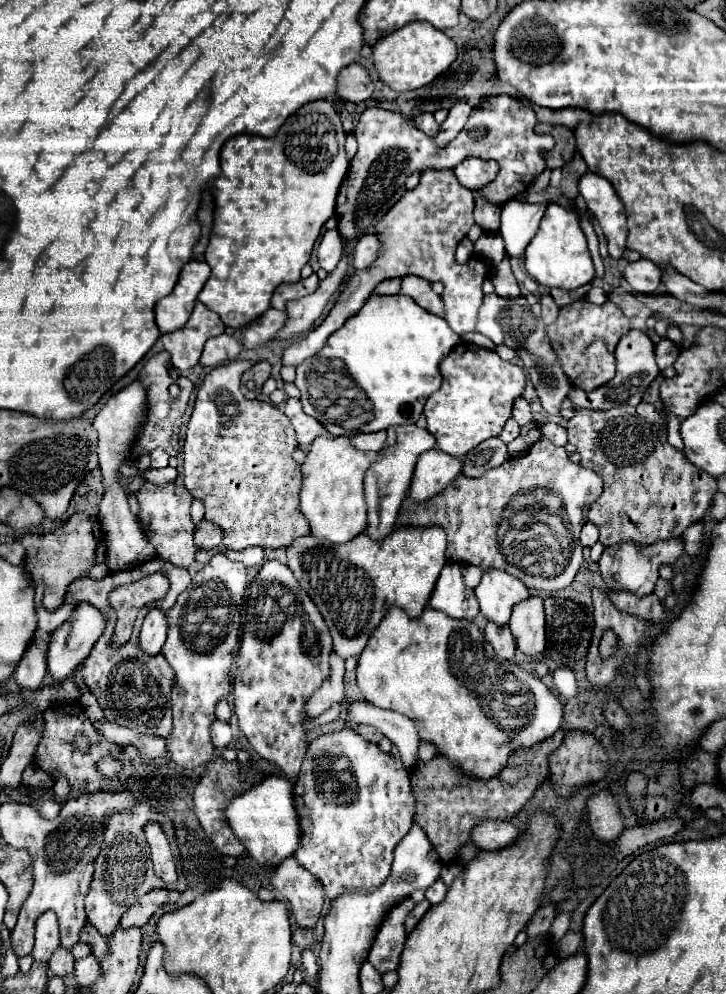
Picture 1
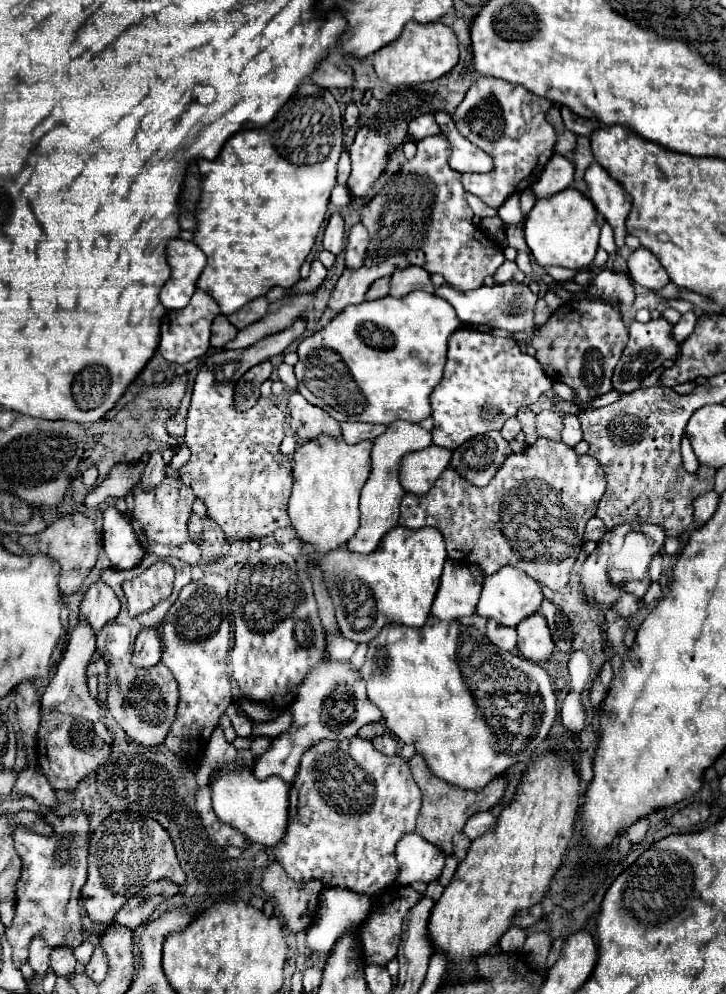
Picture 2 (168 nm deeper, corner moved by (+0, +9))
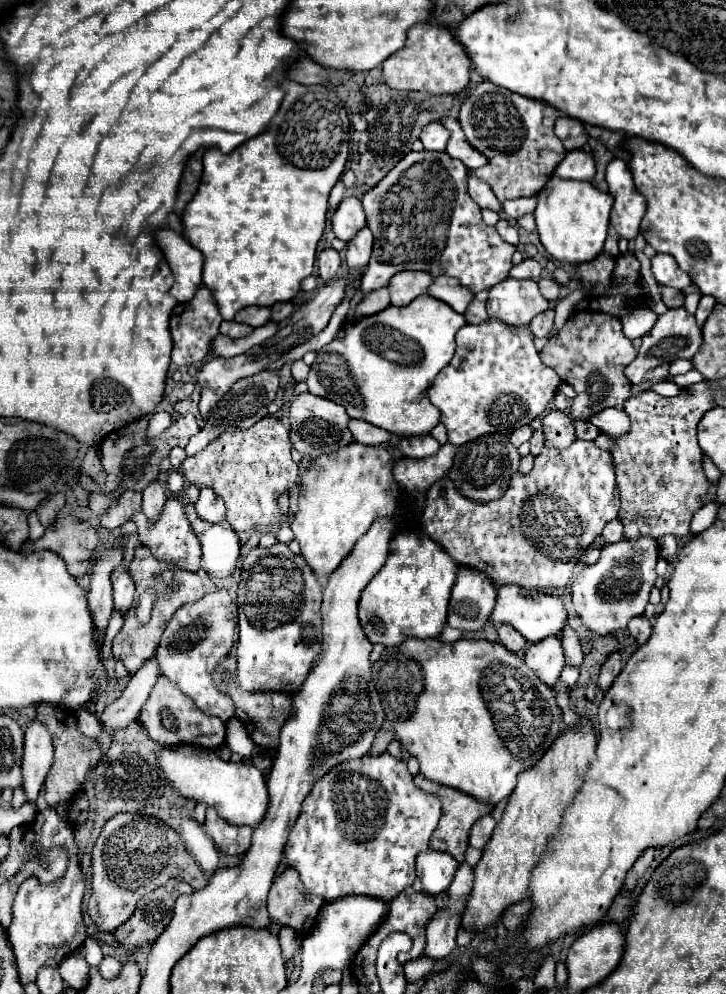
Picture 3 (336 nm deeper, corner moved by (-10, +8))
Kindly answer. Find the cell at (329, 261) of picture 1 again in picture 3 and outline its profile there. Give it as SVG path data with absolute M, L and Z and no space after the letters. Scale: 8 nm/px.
M354 196L350 198L344 198L338 206L338 210L334 212L332 216L332 228L334 228L334 234L348 242L358 230L362 230L366 226L366 214L364 214L364 208L362 208L362 202Z

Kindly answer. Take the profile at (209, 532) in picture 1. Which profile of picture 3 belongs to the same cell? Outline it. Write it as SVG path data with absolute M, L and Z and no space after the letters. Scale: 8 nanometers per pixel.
M194 516L190 524L202 544L202 570L212 578L232 576L240 558L240 542L230 524L226 520L220 524L206 524L198 516Z

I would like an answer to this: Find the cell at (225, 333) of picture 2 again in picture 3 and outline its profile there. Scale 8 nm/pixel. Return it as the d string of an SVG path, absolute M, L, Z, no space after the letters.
M222 322L222 326L220 326L220 332L222 334L226 334L226 336L230 336L230 338L242 338L242 336L248 336L248 334L252 334L252 326L248 326L248 324L238 324L238 322Z

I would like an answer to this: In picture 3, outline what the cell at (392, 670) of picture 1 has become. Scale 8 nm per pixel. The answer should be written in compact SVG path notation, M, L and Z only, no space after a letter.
M410 638L400 644L396 652L382 652L372 668L372 682L380 694L386 720L394 728L396 740L410 756L418 758L420 774L490 806L496 806L512 794L516 776L532 768L562 732L562 710L554 700L554 690L546 688L546 684L526 668L520 656L488 640L440 644L438 640Z

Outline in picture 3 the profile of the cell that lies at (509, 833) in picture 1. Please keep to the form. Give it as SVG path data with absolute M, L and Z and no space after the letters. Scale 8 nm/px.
M490 814L478 818L478 820L474 822L472 830L470 830L470 840L468 840L468 844L470 844L472 848L484 848L486 842L490 840L492 832L494 832L494 826L496 826L496 822L494 822L494 818L492 818Z

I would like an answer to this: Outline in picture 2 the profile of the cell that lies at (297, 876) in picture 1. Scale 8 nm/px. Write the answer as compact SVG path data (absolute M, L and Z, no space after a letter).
M274 861L264 869L262 889L278 901L278 915L292 931L308 929L316 915L318 897L324 885L318 879L294 881L288 877L284 867Z

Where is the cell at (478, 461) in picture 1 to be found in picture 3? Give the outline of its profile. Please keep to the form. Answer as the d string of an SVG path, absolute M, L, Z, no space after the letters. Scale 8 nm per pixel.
M488 434L488 436L480 436L476 440L466 442L456 448L454 464L448 472L448 478L454 482L456 490L464 498L486 504L490 500L498 500L506 492L512 474L518 470L518 464L520 464L518 450L516 450L516 446L510 444L508 436Z

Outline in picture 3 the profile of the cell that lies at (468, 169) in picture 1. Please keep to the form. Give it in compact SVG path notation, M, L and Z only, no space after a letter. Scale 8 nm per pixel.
M442 118L440 124L450 130L450 140L448 140L448 146L446 146L446 152L452 156L452 158L458 158L466 164L466 168L474 170L474 168L480 168L484 166L488 160L486 156L482 156L482 152L478 152L474 146L468 144L460 124L456 118Z

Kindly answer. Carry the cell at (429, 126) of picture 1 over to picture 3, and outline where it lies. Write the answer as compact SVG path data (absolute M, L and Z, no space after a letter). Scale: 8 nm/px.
M440 122L428 124L428 126L422 130L422 134L420 134L420 140L422 140L424 148L426 148L426 150L436 150L436 152L444 152L444 150L446 150L448 138L450 138L450 132L446 132Z

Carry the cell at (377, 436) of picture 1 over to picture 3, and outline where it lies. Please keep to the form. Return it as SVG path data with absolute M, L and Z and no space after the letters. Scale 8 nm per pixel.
M350 420L350 432L352 432L356 442L366 444L366 446L380 446L380 444L388 442L392 436L390 432L376 428L364 420Z

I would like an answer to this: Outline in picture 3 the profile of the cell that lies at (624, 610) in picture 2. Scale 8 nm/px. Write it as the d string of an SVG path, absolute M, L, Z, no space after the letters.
M636 616L628 624L628 632L636 638L638 644L644 644L652 634L652 624L650 624L650 620L646 616Z

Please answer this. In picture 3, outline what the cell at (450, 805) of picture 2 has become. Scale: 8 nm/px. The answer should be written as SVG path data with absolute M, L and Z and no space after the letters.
M420 774L414 776L414 784L420 790L424 790L424 792L434 794L442 802L442 818L440 818L440 824L436 826L436 830L434 830L434 836L430 838L430 848L436 850L436 852L448 852L448 854L452 854L462 864L464 862L464 852L468 848L468 832L470 832L472 824L480 816L490 814L492 808L482 804L482 802L478 802L478 800L474 800L474 798L470 798L470 796L466 796L466 794L462 794L462 792L458 792L458 790L454 790L454 788L446 788L442 784L434 784L434 782L426 780Z

